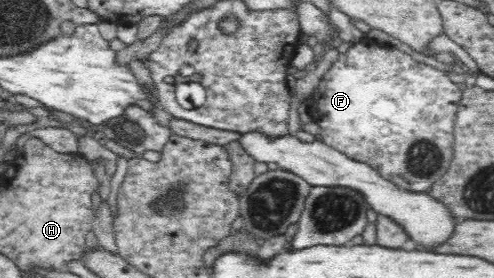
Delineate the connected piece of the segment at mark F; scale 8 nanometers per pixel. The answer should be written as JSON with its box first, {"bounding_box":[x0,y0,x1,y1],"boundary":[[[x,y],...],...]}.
{"bounding_box":[310,42,462,193],"boundary":[[[359,42],[352,45],[347,52],[343,52],[321,78],[319,86],[317,86],[317,89],[311,96],[310,115],[313,117],[312,120],[321,127],[320,141],[323,144],[344,153],[349,159],[373,167],[385,180],[390,180],[399,188],[425,193],[443,174],[445,174],[445,172],[447,172],[447,170],[449,170],[449,166],[451,166],[454,160],[453,124],[456,122],[462,97],[461,88],[455,84],[455,82],[451,82],[445,72],[435,70],[435,68],[431,68],[431,66],[427,66],[427,64],[423,62],[417,62],[413,57],[396,48],[385,46],[384,44],[367,45]]]}

